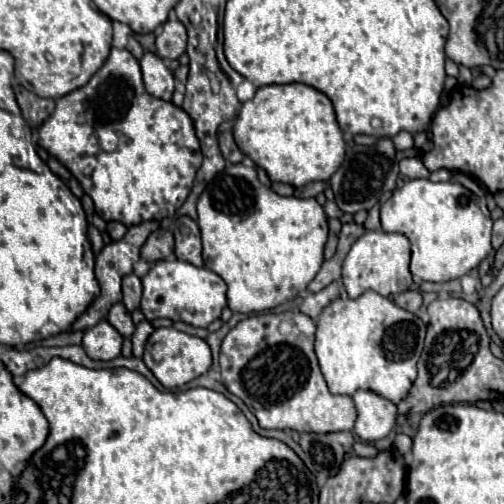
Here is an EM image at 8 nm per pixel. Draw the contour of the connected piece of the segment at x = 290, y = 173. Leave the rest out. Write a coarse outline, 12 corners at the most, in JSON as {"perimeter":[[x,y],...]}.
{"perimeter":[[260,87],[232,131],[272,181],[330,179],[346,143],[330,99]]}

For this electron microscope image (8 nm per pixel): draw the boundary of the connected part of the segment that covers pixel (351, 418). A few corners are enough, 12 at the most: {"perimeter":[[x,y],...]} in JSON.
{"perimeter":[[300,311],[222,341],[220,383],[264,429],[352,431]]}

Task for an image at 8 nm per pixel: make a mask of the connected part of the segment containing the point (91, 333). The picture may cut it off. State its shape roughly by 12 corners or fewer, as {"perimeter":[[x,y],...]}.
{"perimeter":[[108,321],[86,329],[90,359],[110,361],[120,355],[124,337]]}

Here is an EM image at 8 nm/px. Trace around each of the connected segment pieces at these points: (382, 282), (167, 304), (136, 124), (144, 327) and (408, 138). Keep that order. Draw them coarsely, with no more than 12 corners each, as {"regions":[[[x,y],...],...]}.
{"regions":[[[366,231],[342,267],[348,297],[412,287],[410,243]],[[158,261],[142,277],[142,313],[208,327],[226,283],[206,267]],[[126,49],[38,143],[104,221],[174,217],[202,153]],[[148,321],[136,325],[132,335],[132,349],[142,357],[144,343],[154,327]],[[400,132],[392,139],[400,151],[410,149],[414,144],[413,135]]]}

